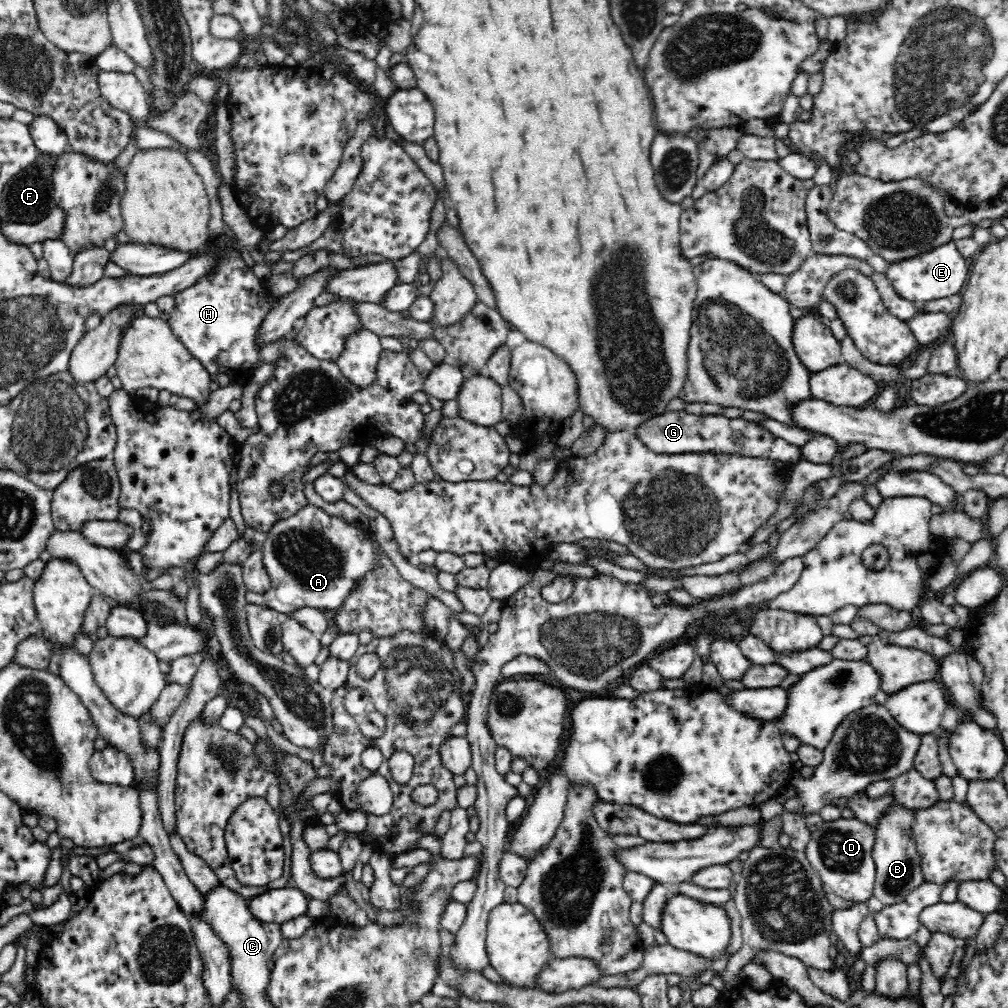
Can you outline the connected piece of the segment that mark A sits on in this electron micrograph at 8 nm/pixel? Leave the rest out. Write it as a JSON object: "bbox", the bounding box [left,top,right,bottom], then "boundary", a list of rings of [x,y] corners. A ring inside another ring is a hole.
{"bbox":[248,504,379,613],"boundary":[[[312,504],[304,506],[288,519],[280,520],[267,533],[262,544],[264,550],[263,562],[270,576],[271,586],[264,594],[250,595],[248,603],[262,605],[281,613],[292,613],[304,607],[321,611],[340,608],[348,594],[358,588],[358,582],[367,573],[379,568],[379,544],[373,540],[370,525],[351,524],[340,516],[330,516],[322,508]]]}

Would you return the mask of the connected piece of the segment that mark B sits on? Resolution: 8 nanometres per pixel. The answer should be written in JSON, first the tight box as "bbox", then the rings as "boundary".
{"bbox":[872,798,925,905],"boundary":[[[894,798],[890,804],[890,810],[886,810],[882,820],[874,826],[872,858],[876,863],[876,872],[873,895],[884,905],[904,902],[904,899],[925,881],[921,869],[921,858],[911,837],[912,823],[913,809],[900,806]]]}

